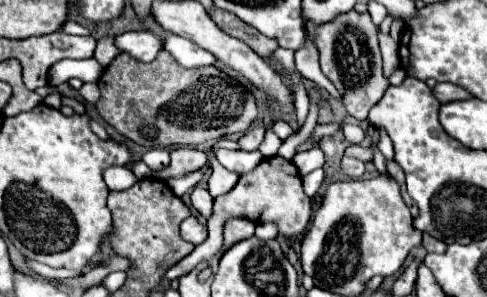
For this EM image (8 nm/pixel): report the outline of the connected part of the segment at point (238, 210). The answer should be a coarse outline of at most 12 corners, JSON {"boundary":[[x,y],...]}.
{"boundary":[[264,158],[214,200],[208,238],[166,272],[168,280],[222,248],[230,218],[304,232],[312,200],[298,168]]}

